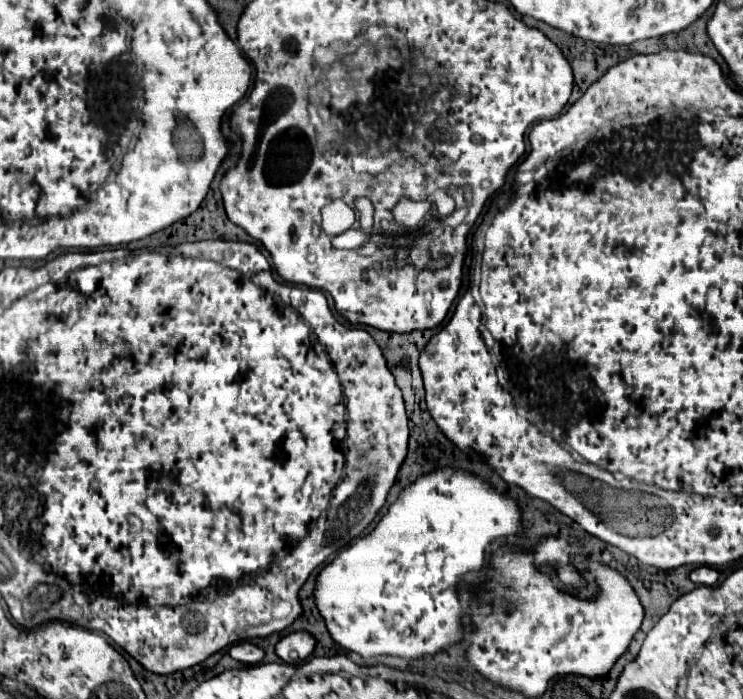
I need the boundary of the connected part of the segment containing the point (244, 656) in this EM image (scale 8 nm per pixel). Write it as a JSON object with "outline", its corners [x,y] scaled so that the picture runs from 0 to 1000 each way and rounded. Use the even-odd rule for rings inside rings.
{"outline":[[[324,918],[324,921],[314,921],[308,927],[308,938],[327,947],[327,950],[335,950],[335,953],[343,953],[354,944],[354,930],[338,918]]]}

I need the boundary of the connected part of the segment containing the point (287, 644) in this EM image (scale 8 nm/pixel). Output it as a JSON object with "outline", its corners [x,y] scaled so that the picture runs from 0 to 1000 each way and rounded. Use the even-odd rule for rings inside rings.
{"outline":[[[392,904],[373,918],[373,938],[376,941],[386,944],[389,933],[394,933],[394,930],[402,936],[405,944],[416,941],[419,933],[424,930],[424,910],[416,904]]]}

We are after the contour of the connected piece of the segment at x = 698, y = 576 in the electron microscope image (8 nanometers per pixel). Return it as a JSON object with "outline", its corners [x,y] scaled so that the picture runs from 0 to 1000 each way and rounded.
{"outline":[[[938,810],[930,815],[927,827],[935,833],[935,835],[962,835],[968,830],[968,818],[962,813],[954,813],[954,810]]]}

